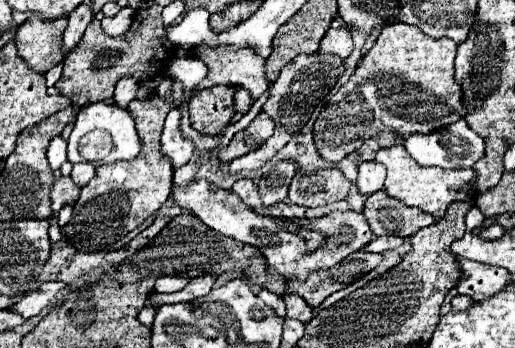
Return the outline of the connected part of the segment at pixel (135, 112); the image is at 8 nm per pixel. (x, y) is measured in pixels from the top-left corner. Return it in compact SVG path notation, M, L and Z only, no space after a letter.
M174 82L174 104L166 104L158 96L146 100L132 100L128 112L136 122L136 130L142 140L142 152L132 162L116 162L110 166L98 166L94 178L82 188L80 198L72 208L72 220L62 226L62 236L76 250L104 250L138 228L148 216L152 216L170 196L172 190L172 166L160 154L160 132L166 114L182 100L182 86Z

